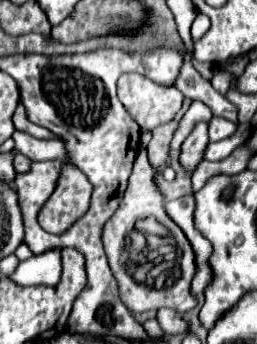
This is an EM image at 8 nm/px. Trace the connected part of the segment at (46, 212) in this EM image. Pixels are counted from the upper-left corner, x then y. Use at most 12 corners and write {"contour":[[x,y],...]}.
{"contour":[[63,168],[39,212],[47,232],[65,232],[89,208],[91,184]]}

